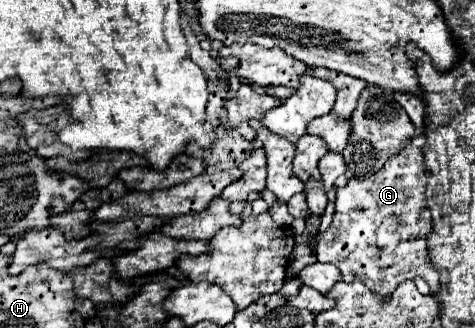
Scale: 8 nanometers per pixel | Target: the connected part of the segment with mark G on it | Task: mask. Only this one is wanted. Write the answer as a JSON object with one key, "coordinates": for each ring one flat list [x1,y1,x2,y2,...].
{"coordinates":[[418,134,404,152,392,156,378,172,368,176,366,180,350,178,346,186,336,188,336,212,334,220,328,226,328,232,318,234,318,260,334,264,346,282,360,276,360,280,376,294,388,296,396,290,396,286,404,280,414,280,416,276,422,276,432,294,438,292,438,280,440,274,434,272,428,254,426,254,426,240,432,232,432,218,426,208,426,168,424,168,424,154,422,144,426,142,424,134]]}

